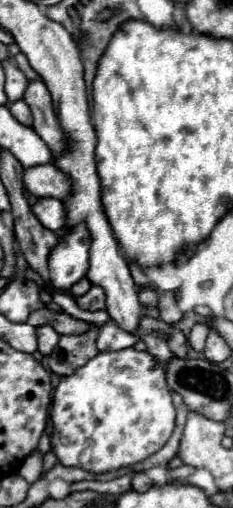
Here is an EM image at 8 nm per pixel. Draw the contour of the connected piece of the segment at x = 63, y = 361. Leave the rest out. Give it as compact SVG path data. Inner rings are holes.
M98 327L90 329L84 335L66 335L60 337L58 345L54 351L48 355L48 367L60 375L72 375L78 367L86 365L98 351L96 351L96 337L98 337Z

